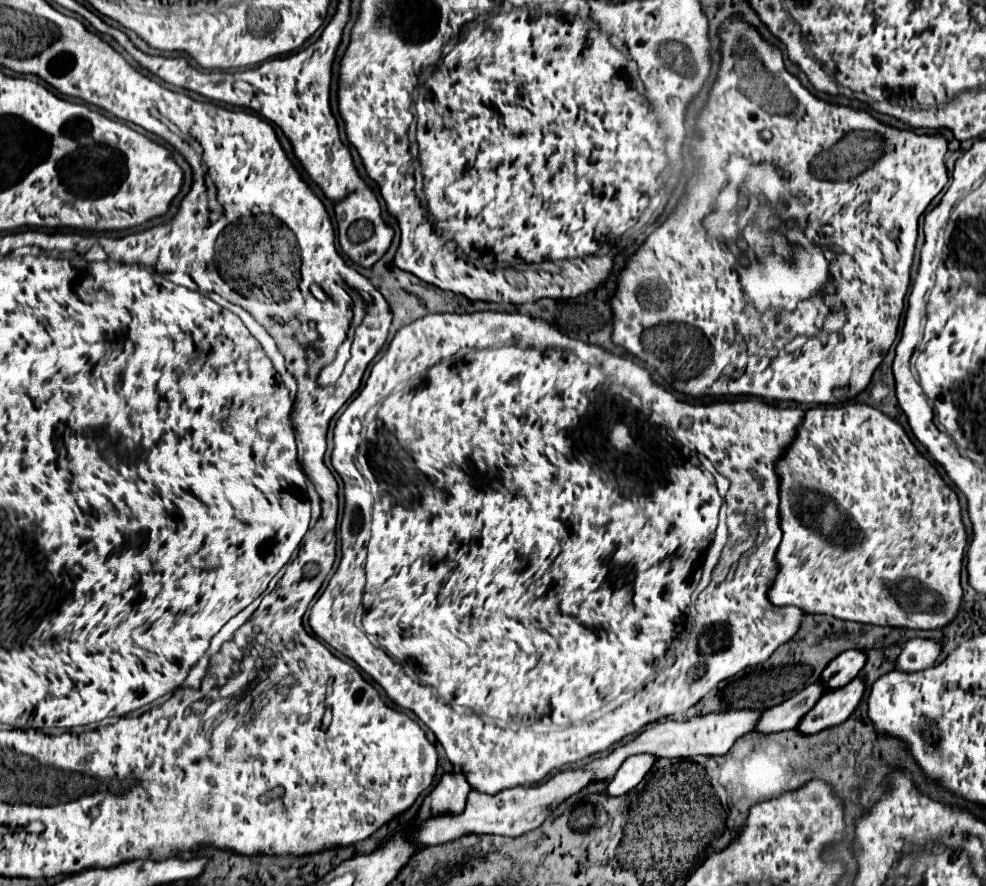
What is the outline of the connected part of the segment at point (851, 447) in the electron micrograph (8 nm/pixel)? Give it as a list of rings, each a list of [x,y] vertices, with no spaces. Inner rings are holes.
[[[849,403],[841,406],[815,406],[807,410],[807,416],[801,424],[797,440],[793,440],[791,450],[783,456],[777,466],[781,478],[781,528],[783,540],[777,552],[779,560],[779,574],[769,590],[769,600],[775,606],[799,606],[805,608],[807,614],[829,614],[841,620],[855,620],[863,624],[877,624],[877,626],[903,626],[903,628],[917,628],[917,630],[933,630],[941,628],[951,622],[959,610],[959,602],[963,596],[961,590],[961,560],[967,546],[967,534],[961,522],[961,508],[955,492],[943,482],[935,466],[923,458],[913,442],[909,440],[907,432],[885,416],[881,410],[861,403]]]

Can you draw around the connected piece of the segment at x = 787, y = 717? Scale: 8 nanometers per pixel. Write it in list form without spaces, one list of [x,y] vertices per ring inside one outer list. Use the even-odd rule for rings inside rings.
[[[817,680],[815,684],[807,686],[799,694],[791,696],[789,700],[769,708],[761,720],[759,720],[759,732],[779,732],[779,730],[791,730],[803,720],[803,716],[815,706],[815,702],[827,692],[823,680]]]

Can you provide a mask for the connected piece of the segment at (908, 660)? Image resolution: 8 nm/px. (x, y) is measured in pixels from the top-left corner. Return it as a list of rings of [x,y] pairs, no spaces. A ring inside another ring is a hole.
[[[913,638],[903,646],[903,652],[897,660],[897,670],[903,670],[903,672],[925,670],[937,660],[941,650],[943,650],[943,644],[935,638]]]

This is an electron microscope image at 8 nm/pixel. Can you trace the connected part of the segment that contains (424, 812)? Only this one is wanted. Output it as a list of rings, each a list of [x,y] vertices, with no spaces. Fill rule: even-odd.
[[[459,770],[445,772],[441,780],[435,784],[435,788],[425,796],[419,810],[421,812],[419,820],[423,820],[425,816],[443,814],[443,812],[461,812],[465,808],[469,790],[471,786],[463,772]]]

